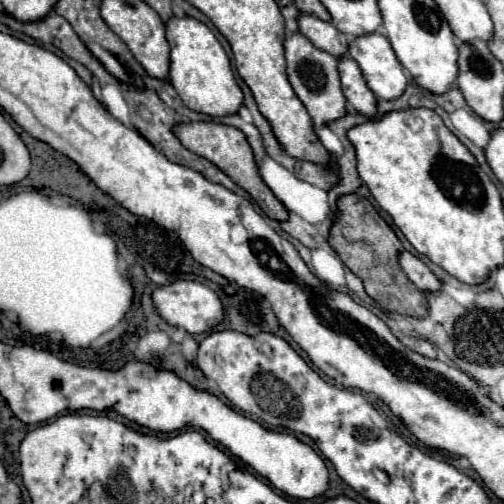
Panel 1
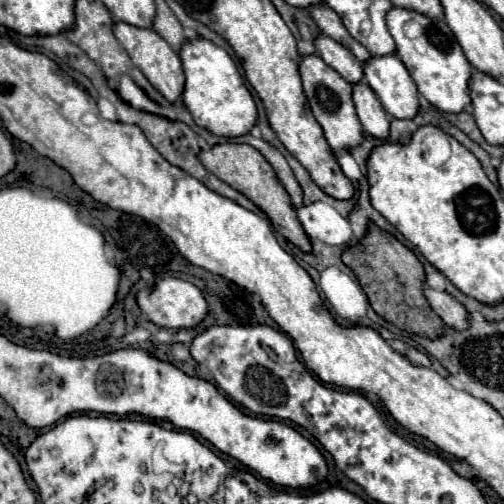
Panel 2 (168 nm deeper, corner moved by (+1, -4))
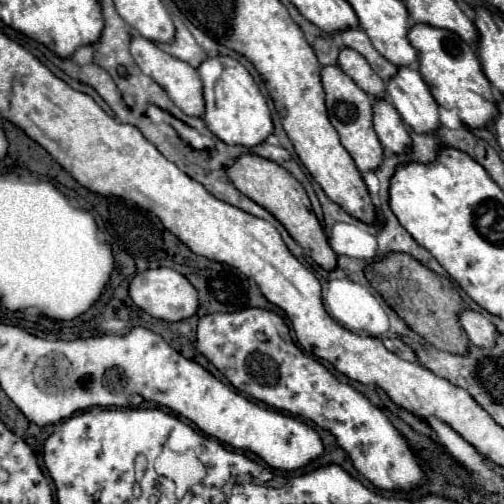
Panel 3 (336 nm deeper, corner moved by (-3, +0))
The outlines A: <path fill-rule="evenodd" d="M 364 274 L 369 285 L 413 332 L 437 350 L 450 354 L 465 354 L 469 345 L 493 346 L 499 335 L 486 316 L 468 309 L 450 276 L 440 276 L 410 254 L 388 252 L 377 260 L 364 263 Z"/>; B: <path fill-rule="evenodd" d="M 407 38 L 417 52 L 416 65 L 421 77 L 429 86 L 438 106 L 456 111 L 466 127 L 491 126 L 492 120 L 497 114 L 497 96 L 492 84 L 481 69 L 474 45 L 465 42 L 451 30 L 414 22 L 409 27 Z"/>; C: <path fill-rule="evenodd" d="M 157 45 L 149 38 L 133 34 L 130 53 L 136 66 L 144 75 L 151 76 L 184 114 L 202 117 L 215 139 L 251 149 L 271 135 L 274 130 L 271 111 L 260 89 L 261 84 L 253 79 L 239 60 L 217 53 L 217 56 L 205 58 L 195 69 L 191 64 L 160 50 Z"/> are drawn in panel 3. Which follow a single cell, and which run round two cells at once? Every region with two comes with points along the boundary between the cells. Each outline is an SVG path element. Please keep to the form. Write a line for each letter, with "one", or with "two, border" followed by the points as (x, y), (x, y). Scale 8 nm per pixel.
A: two, border (467, 309), (463, 309), (457, 315), (457, 318), (471, 344)
B: one
C: two, border (196, 69), (201, 83), (204, 102), (202, 116)

